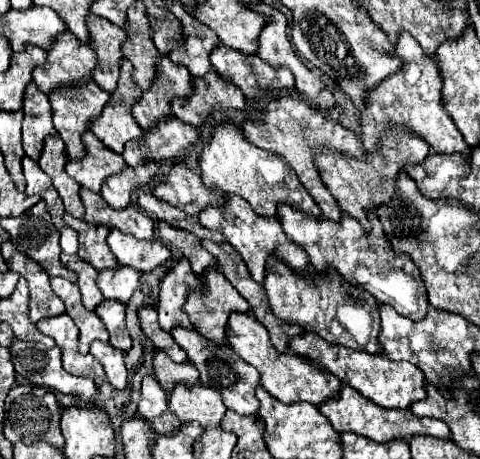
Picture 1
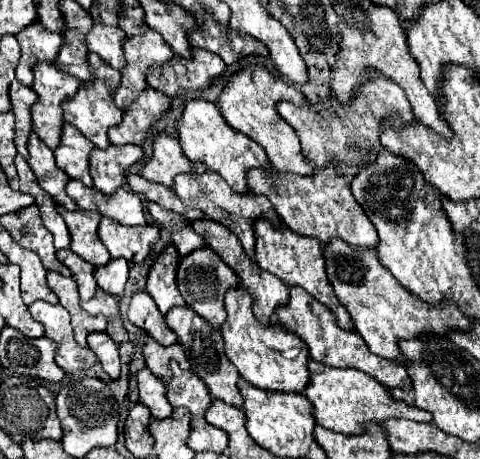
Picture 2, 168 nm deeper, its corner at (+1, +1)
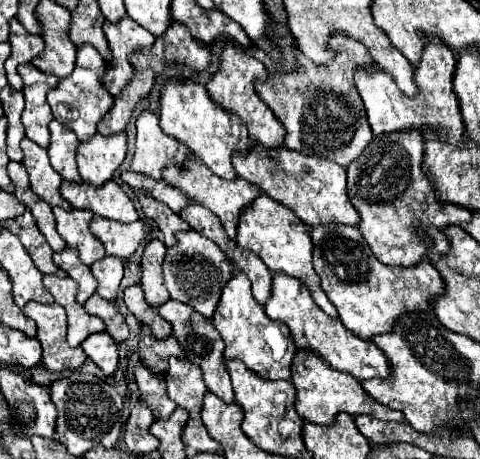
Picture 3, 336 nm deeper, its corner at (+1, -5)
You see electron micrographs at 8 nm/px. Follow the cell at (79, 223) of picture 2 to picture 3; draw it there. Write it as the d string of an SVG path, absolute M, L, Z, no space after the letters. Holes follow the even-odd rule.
M58 206L52 210L56 216L58 234L66 240L70 248L78 250L80 260L86 266L106 256L102 242L90 232L90 220L94 216L90 210L62 210Z

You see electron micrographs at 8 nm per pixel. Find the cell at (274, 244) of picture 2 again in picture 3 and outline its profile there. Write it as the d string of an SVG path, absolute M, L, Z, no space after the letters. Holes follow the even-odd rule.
M260 194L260 198L254 200L254 204L250 208L246 208L240 216L240 224L238 224L238 238L236 244L240 244L240 250L248 250L252 254L256 254L272 274L284 272L288 276L298 278L312 294L314 302L332 318L338 318L336 308L332 306L332 302L328 302L328 296L324 294L322 286L320 286L320 278L314 270L312 264L312 236L310 236L310 228L304 226L300 222L300 218L296 218L296 214L292 214L292 210L288 210L286 206L274 202L272 198L268 198L266 194Z

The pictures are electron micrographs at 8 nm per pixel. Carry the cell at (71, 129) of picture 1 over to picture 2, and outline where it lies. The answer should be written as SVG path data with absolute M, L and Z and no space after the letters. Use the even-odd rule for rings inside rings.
M40 62L32 68L34 84L32 90L38 94L36 104L32 104L32 130L40 136L42 142L50 150L56 148L60 142L60 126L64 124L64 118L60 114L60 102L66 100L66 96L74 96L76 88L80 88L80 80L74 76L62 74L48 62Z

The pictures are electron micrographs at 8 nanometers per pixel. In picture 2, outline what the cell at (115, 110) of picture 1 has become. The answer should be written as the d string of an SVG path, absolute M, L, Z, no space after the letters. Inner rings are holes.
M92 52L88 54L88 62L90 62L90 72L92 72L94 80L84 82L72 98L64 100L62 114L64 114L64 120L68 124L76 126L94 146L106 148L110 144L108 128L120 124L120 120L122 120L122 110L116 108L116 104L112 104L112 96L110 96L110 90L116 86L116 82L120 82L120 72L114 70L110 64L104 64L104 60L100 60L100 56L96 56Z

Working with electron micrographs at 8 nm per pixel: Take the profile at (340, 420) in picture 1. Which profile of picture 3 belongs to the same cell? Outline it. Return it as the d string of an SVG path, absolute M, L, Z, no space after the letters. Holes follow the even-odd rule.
M306 350L296 352L296 358L292 362L292 382L296 386L296 412L300 414L302 420L308 420L312 424L330 426L340 412L346 412L350 416L368 414L388 422L404 422L404 414L376 402L368 392L364 392L362 384L356 378L352 378L350 374L332 370L328 362L324 362L322 358L316 358L316 354L312 352L310 354Z

